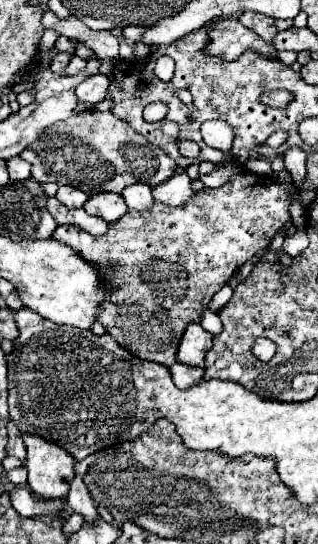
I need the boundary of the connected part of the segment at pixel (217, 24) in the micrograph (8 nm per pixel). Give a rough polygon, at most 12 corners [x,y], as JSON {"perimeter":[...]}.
{"perimeter":[[238,20],[208,22],[208,54],[238,60],[246,50],[278,60],[272,44]]}

